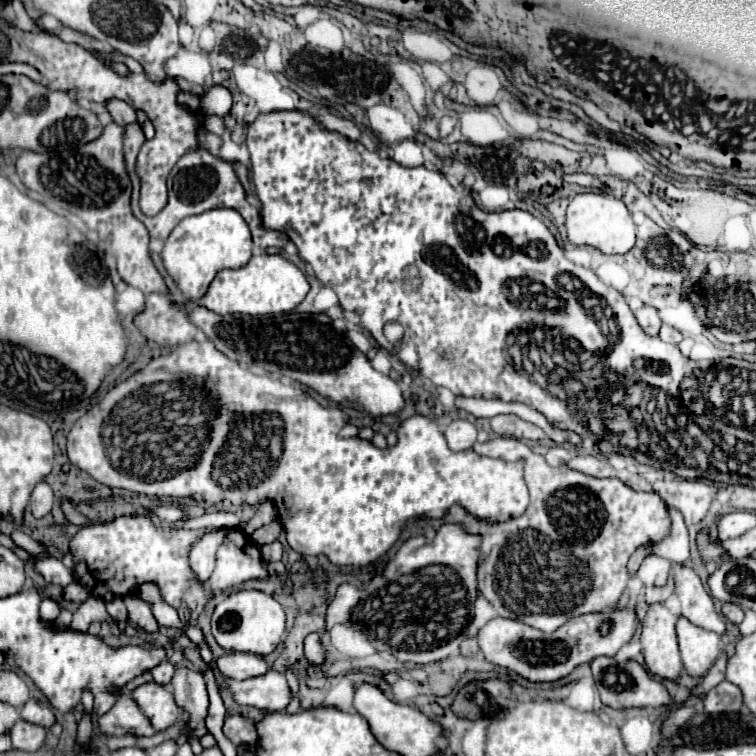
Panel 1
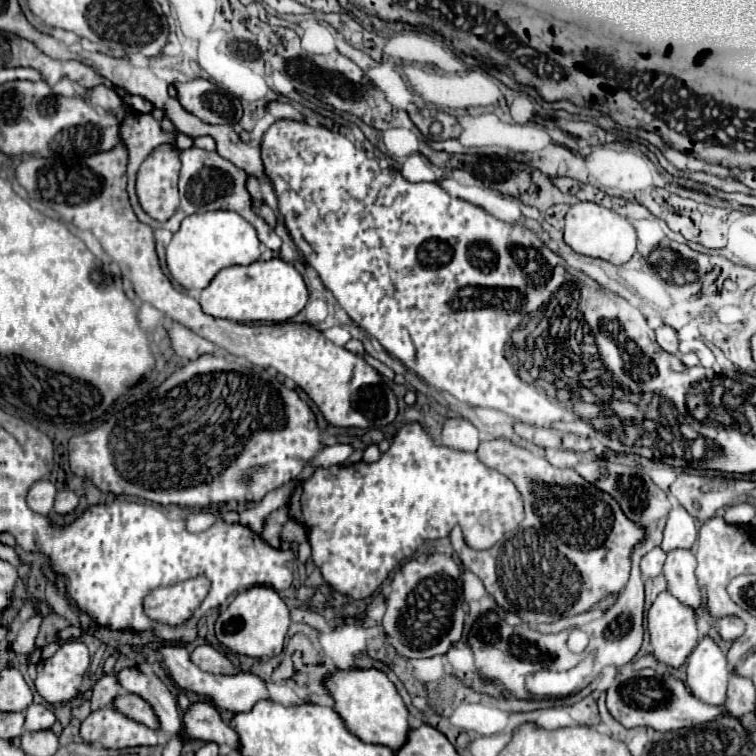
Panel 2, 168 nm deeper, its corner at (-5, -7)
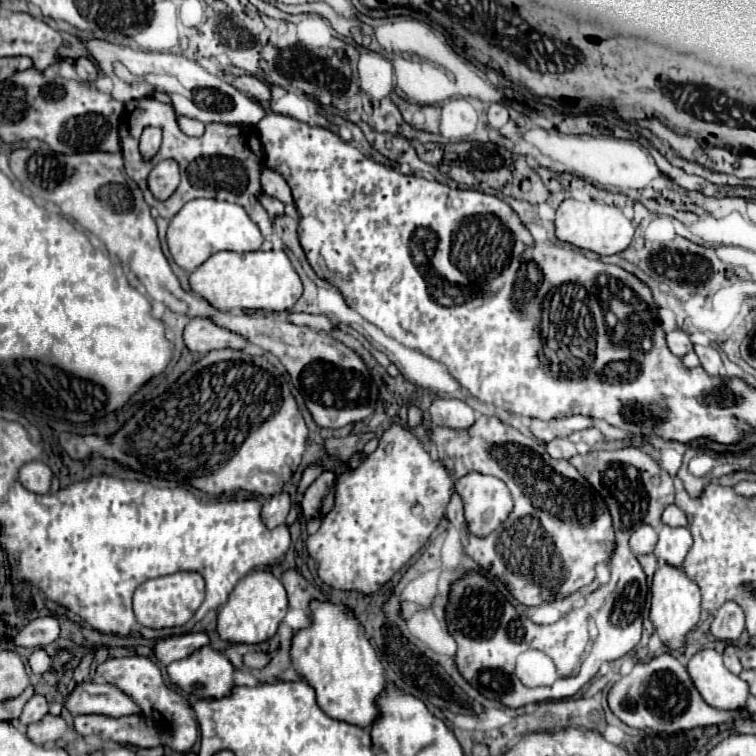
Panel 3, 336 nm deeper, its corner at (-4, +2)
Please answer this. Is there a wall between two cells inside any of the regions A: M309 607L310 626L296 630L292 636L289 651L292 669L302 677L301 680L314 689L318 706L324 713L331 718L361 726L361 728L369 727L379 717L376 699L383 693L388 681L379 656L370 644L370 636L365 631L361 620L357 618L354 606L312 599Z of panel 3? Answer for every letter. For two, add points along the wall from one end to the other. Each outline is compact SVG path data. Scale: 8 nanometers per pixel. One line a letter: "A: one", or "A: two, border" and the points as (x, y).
A: one

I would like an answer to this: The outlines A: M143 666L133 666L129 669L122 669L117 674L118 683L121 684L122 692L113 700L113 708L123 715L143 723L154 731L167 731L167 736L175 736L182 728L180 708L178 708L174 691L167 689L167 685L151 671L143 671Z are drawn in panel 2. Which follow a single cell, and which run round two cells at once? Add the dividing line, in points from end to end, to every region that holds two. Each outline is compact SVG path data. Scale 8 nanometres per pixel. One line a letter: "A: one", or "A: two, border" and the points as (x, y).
A: two, border (122, 692), (138, 694), (154, 711), (158, 718), (160, 730)

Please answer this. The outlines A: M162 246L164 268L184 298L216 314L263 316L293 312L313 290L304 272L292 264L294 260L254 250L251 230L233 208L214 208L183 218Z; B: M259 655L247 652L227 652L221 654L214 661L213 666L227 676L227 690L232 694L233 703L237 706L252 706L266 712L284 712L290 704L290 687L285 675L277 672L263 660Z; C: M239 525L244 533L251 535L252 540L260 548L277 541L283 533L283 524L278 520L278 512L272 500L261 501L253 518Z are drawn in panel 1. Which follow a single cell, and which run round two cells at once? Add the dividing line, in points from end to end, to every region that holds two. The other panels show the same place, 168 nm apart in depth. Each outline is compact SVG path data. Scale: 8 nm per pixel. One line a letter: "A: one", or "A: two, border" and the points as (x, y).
A: two, border (254, 250), (248, 261), (240, 267), (220, 269), (203, 294), (195, 301)
B: two, border (271, 669), (244, 679), (227, 678)
C: two, border (277, 519), (261, 525), (251, 535)

